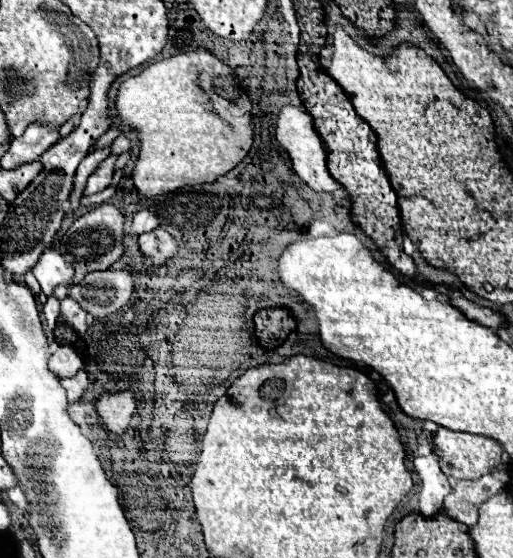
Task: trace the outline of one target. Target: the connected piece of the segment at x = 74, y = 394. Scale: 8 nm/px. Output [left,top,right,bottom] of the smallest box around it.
[61,370,87,406]

